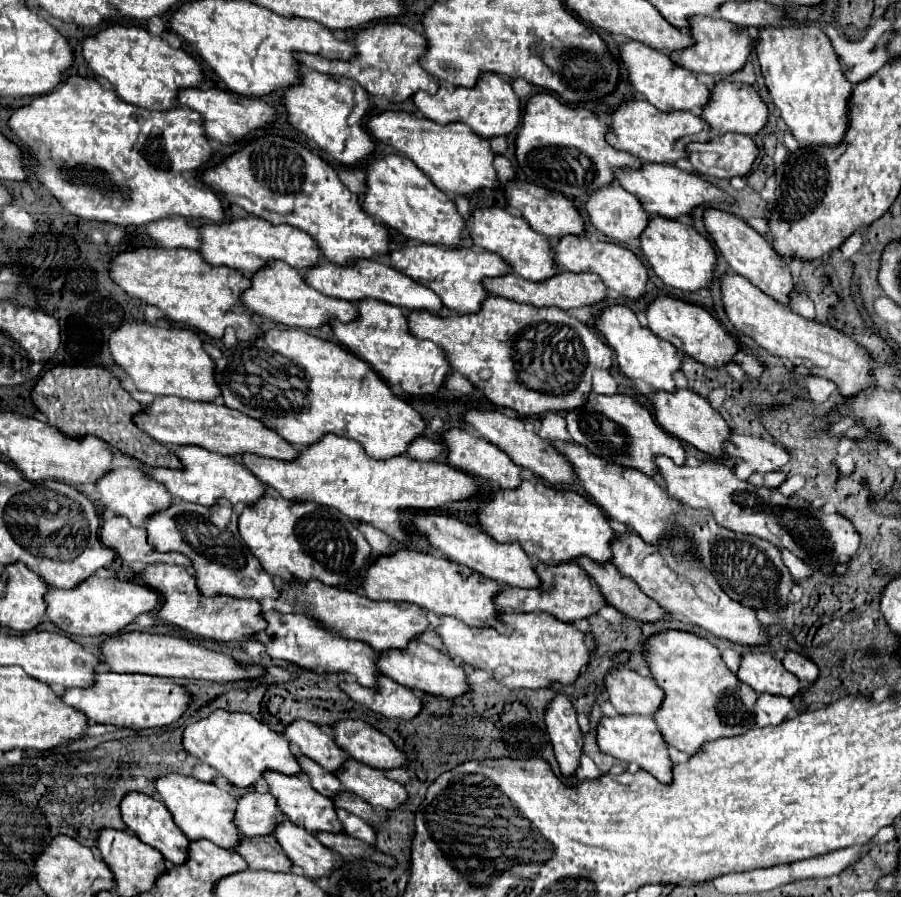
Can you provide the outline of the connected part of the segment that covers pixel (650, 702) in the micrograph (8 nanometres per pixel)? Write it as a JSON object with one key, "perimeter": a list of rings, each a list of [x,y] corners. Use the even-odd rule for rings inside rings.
{"perimeter":[[[626,667],[608,673],[606,691],[610,703],[622,715],[636,713],[636,715],[652,717],[664,701],[664,691],[652,679],[642,677]]]}

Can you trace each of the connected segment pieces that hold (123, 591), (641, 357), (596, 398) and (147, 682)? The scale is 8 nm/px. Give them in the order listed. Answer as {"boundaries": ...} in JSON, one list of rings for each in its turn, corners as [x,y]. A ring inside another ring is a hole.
{"boundaries":[[[[98,575],[80,583],[76,589],[52,587],[46,595],[48,617],[54,621],[54,625],[68,635],[84,635],[84,637],[118,635],[122,629],[134,623],[138,615],[154,611],[158,607],[158,601],[160,601],[158,593],[144,583],[104,579]]],[[[614,305],[602,311],[602,315],[596,319],[596,329],[602,333],[606,343],[612,347],[612,351],[618,355],[618,367],[620,371],[630,379],[640,379],[648,383],[654,391],[676,391],[674,385],[674,373],[682,367],[682,359],[678,357],[678,349],[662,339],[658,339],[650,329],[642,327],[634,311],[630,311],[626,305]]],[[[590,393],[584,407],[572,409],[566,413],[566,423],[568,423],[568,433],[572,435],[574,443],[584,445],[592,455],[596,455],[596,457],[606,455],[602,459],[612,461],[620,467],[638,469],[650,477],[654,477],[658,473],[656,463],[654,463],[654,457],[658,457],[658,455],[666,455],[678,465],[684,465],[684,461],[686,461],[682,443],[676,437],[672,437],[670,433],[666,433],[654,421],[652,413],[630,395],[616,393],[616,395],[606,397],[606,395]],[[616,449],[624,449],[624,451],[618,455]]],[[[98,673],[94,687],[68,689],[62,695],[62,701],[86,713],[86,717],[94,723],[148,729],[148,727],[166,727],[178,721],[192,703],[192,693],[180,683],[162,677],[140,675],[140,673],[124,673],[124,675]]]]}

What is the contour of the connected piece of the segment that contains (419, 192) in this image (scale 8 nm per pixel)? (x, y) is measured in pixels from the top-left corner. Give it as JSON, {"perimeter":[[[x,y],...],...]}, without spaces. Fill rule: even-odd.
{"perimeter":[[[388,155],[372,161],[366,167],[366,193],[362,197],[362,207],[368,215],[380,217],[380,223],[396,229],[406,239],[442,247],[464,245],[466,221],[458,213],[454,201],[440,191],[410,159],[402,161],[398,155]]]}

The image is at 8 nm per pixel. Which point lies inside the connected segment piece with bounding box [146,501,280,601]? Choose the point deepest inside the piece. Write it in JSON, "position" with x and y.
{"position":[223,563]}

